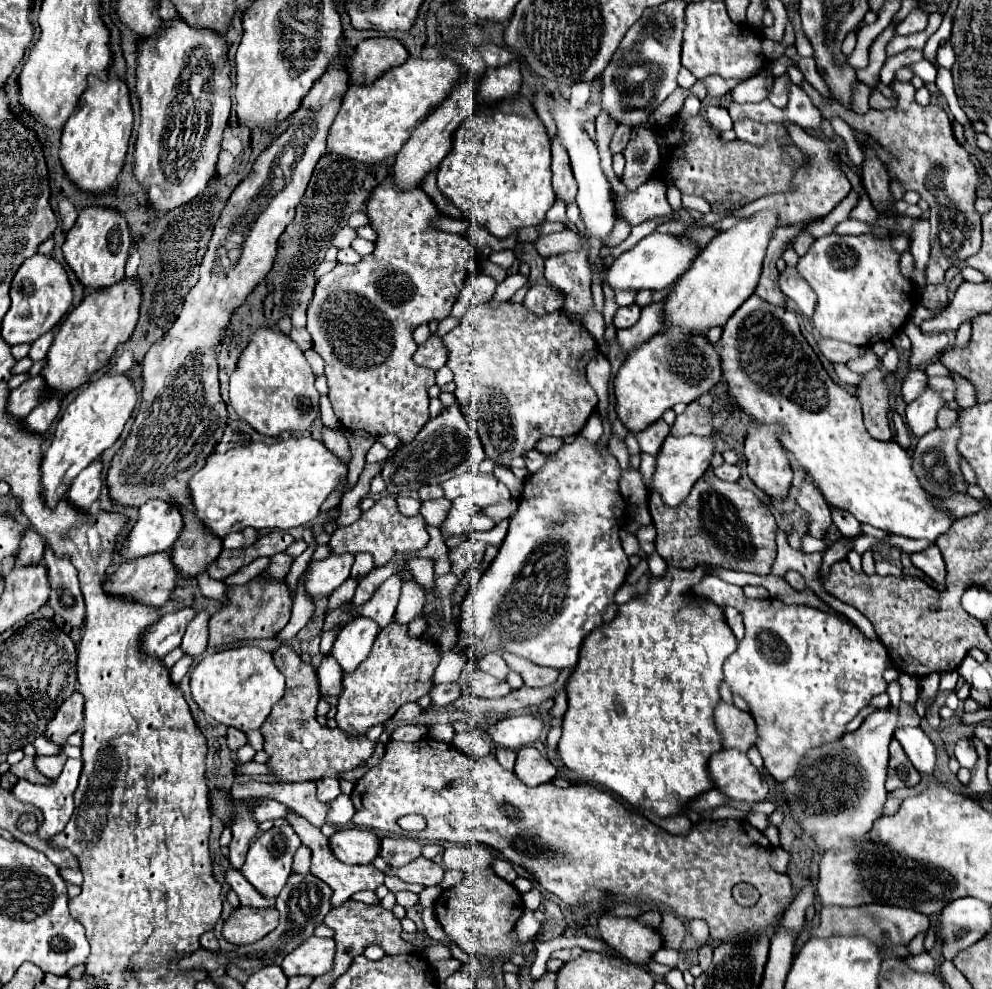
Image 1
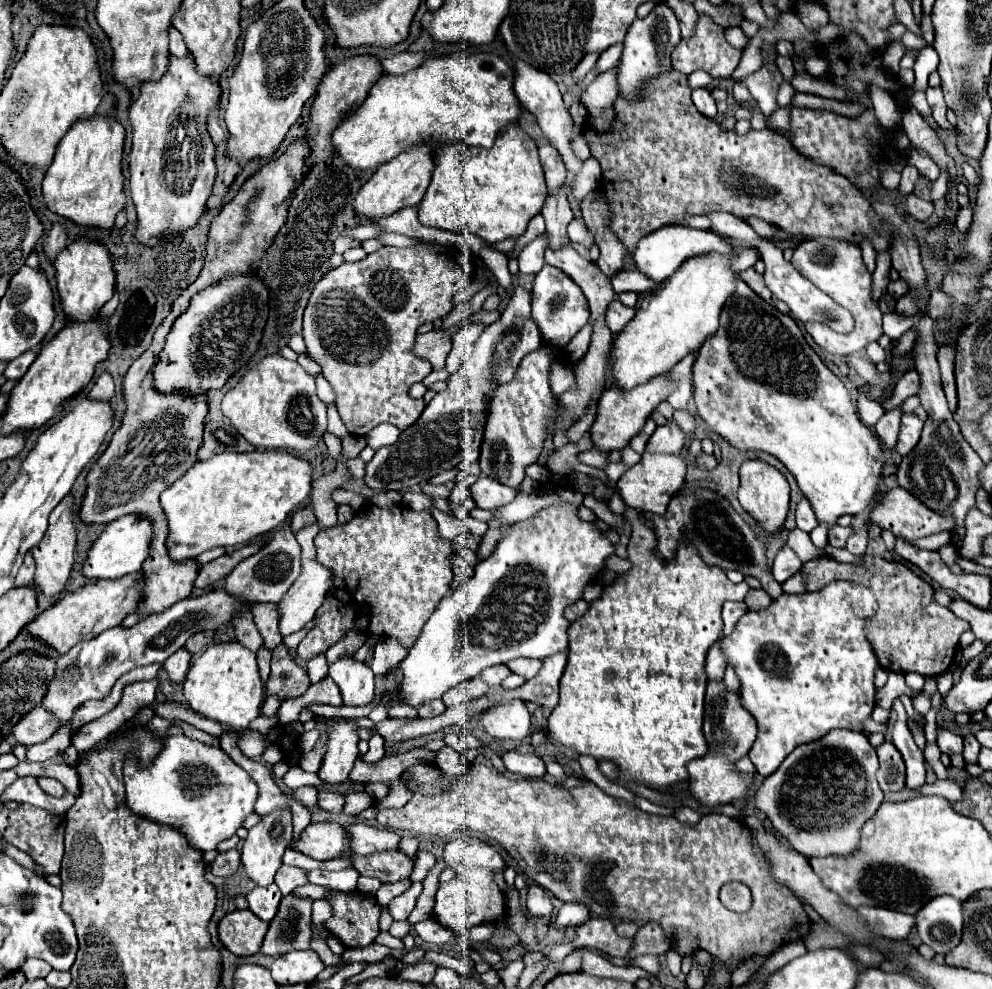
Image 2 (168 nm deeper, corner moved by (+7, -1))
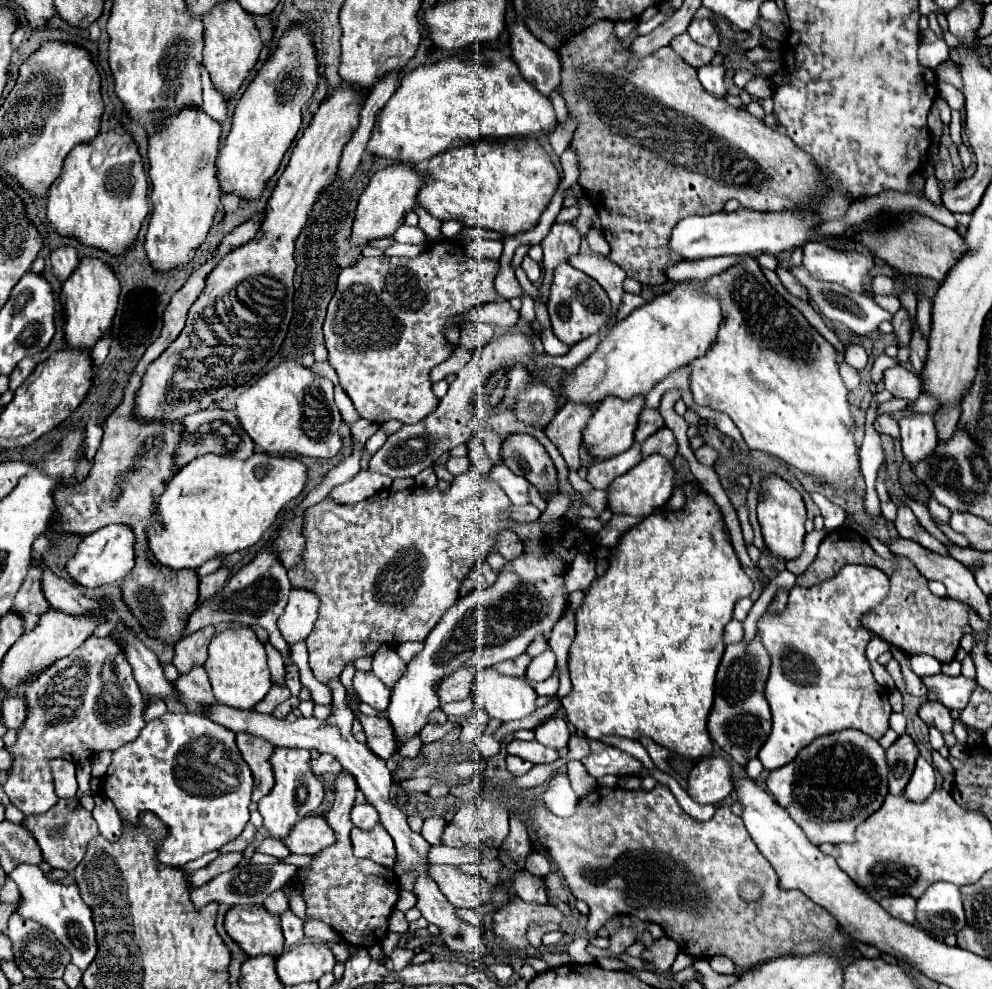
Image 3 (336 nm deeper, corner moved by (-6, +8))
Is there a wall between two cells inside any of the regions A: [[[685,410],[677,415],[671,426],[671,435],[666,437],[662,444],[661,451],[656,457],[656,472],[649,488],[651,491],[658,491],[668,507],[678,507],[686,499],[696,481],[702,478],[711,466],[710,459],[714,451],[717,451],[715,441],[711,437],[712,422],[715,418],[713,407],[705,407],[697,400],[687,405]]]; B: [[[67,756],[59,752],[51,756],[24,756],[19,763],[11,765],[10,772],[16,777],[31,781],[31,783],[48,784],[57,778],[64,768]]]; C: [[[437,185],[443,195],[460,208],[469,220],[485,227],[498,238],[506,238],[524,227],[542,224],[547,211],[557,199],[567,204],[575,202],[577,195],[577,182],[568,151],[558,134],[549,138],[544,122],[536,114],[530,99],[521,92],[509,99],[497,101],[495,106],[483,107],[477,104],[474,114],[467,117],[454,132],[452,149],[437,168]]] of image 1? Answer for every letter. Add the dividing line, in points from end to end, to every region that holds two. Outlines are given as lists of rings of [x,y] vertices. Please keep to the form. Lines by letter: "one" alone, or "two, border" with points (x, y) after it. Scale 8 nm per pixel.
A: two, border (671, 435), (680, 436), (694, 433), (710, 436)
B: two, border (35, 758), (35, 766), (50, 780)
C: two, border (551, 138), (551, 186), (557, 198)

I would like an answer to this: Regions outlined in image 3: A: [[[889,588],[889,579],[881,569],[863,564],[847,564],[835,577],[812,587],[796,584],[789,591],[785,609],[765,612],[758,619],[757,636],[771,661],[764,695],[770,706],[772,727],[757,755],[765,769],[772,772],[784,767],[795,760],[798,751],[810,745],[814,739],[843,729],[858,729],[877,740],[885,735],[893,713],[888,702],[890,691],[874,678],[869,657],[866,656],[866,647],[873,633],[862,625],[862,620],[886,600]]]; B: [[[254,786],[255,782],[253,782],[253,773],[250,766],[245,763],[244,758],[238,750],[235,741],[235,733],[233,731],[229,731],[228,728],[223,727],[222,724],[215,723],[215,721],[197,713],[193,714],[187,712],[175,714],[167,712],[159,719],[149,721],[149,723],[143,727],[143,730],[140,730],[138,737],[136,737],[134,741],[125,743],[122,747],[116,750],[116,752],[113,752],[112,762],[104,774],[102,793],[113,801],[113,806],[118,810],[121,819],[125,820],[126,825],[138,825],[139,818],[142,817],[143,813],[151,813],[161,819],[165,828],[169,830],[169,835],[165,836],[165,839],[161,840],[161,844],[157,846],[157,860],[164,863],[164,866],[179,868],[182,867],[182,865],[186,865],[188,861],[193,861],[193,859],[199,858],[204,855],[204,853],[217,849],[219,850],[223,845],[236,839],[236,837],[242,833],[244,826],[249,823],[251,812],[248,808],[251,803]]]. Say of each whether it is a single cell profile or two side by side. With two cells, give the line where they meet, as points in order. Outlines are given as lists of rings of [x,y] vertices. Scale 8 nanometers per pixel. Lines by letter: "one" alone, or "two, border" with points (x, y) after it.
A: one
B: one

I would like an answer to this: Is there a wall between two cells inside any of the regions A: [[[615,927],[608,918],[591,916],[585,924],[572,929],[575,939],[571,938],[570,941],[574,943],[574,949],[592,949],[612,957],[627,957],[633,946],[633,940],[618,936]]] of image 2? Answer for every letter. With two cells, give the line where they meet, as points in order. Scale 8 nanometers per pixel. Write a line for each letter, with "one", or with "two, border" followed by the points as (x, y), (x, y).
A: one

